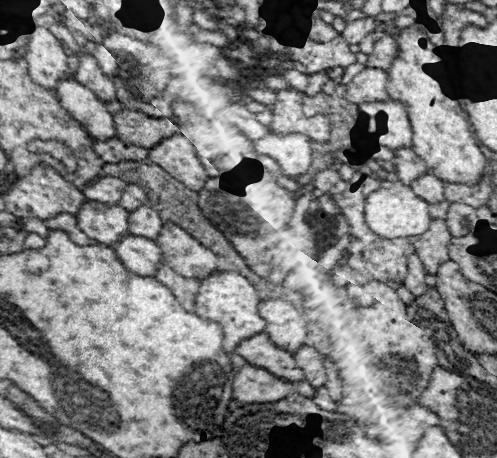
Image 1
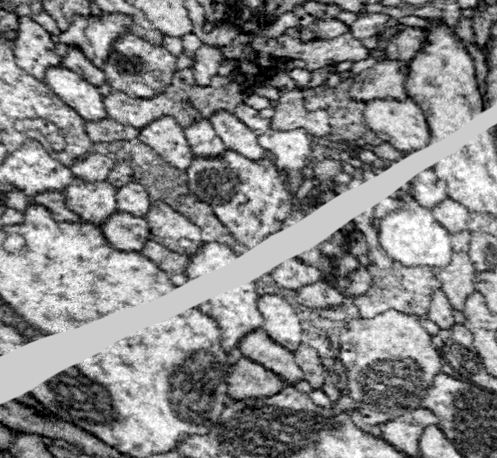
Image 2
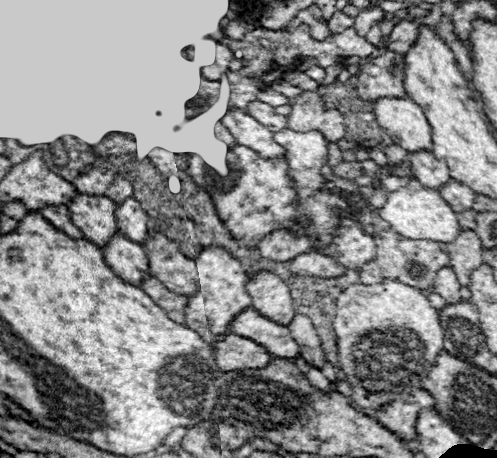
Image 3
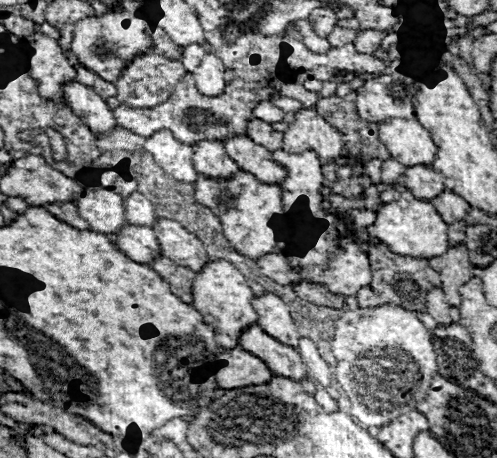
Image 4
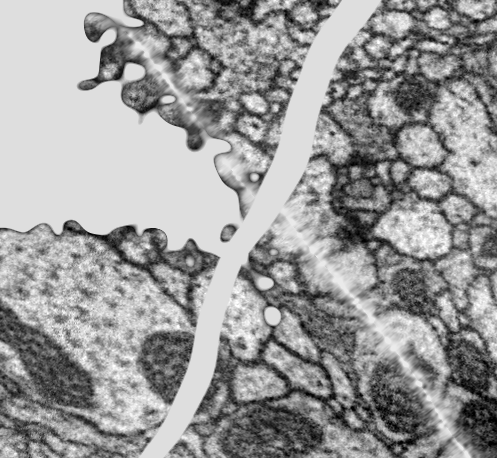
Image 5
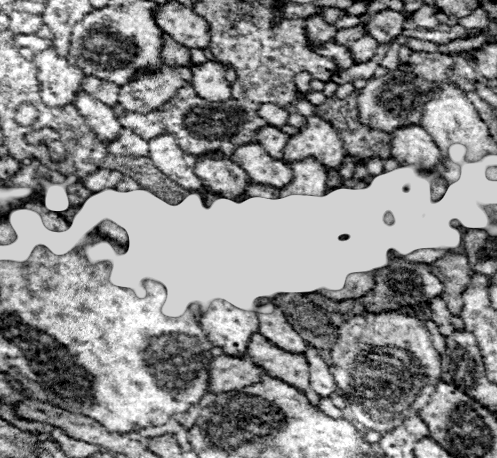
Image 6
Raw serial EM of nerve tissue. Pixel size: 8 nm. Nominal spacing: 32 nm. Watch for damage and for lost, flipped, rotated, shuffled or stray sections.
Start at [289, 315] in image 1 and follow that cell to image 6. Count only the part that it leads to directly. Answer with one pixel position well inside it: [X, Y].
[273, 324]

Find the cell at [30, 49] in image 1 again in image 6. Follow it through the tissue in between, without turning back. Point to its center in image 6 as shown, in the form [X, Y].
[59, 82]

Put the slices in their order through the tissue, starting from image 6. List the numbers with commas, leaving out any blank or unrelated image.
6, 5, 4, 3, 2, 1

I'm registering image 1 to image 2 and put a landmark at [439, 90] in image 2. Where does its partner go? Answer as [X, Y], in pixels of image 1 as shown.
[419, 95]

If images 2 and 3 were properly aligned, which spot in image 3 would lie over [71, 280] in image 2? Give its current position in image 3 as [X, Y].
[73, 302]

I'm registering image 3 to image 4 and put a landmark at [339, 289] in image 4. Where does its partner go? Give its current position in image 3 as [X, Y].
[343, 264]

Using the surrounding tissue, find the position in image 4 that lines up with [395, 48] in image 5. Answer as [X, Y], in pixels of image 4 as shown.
[383, 45]

